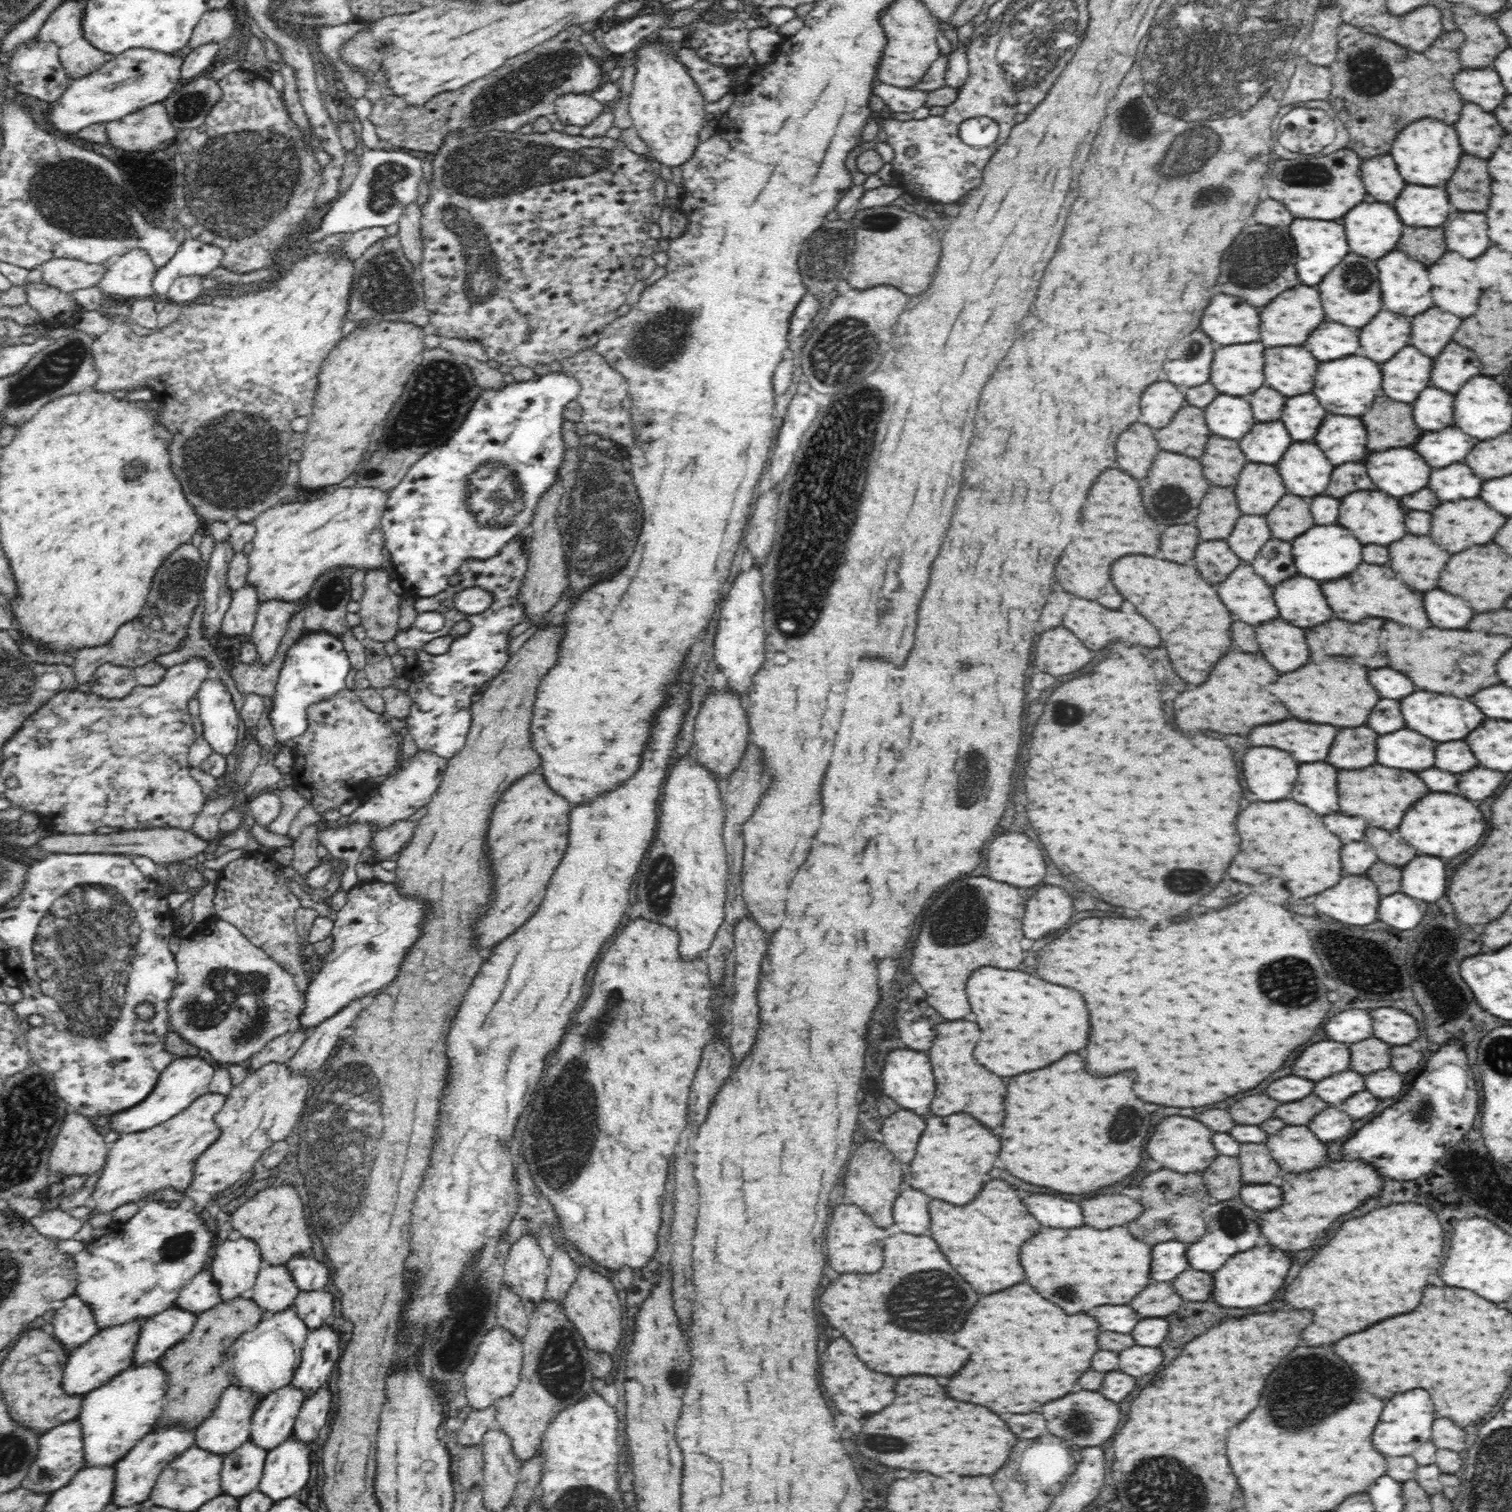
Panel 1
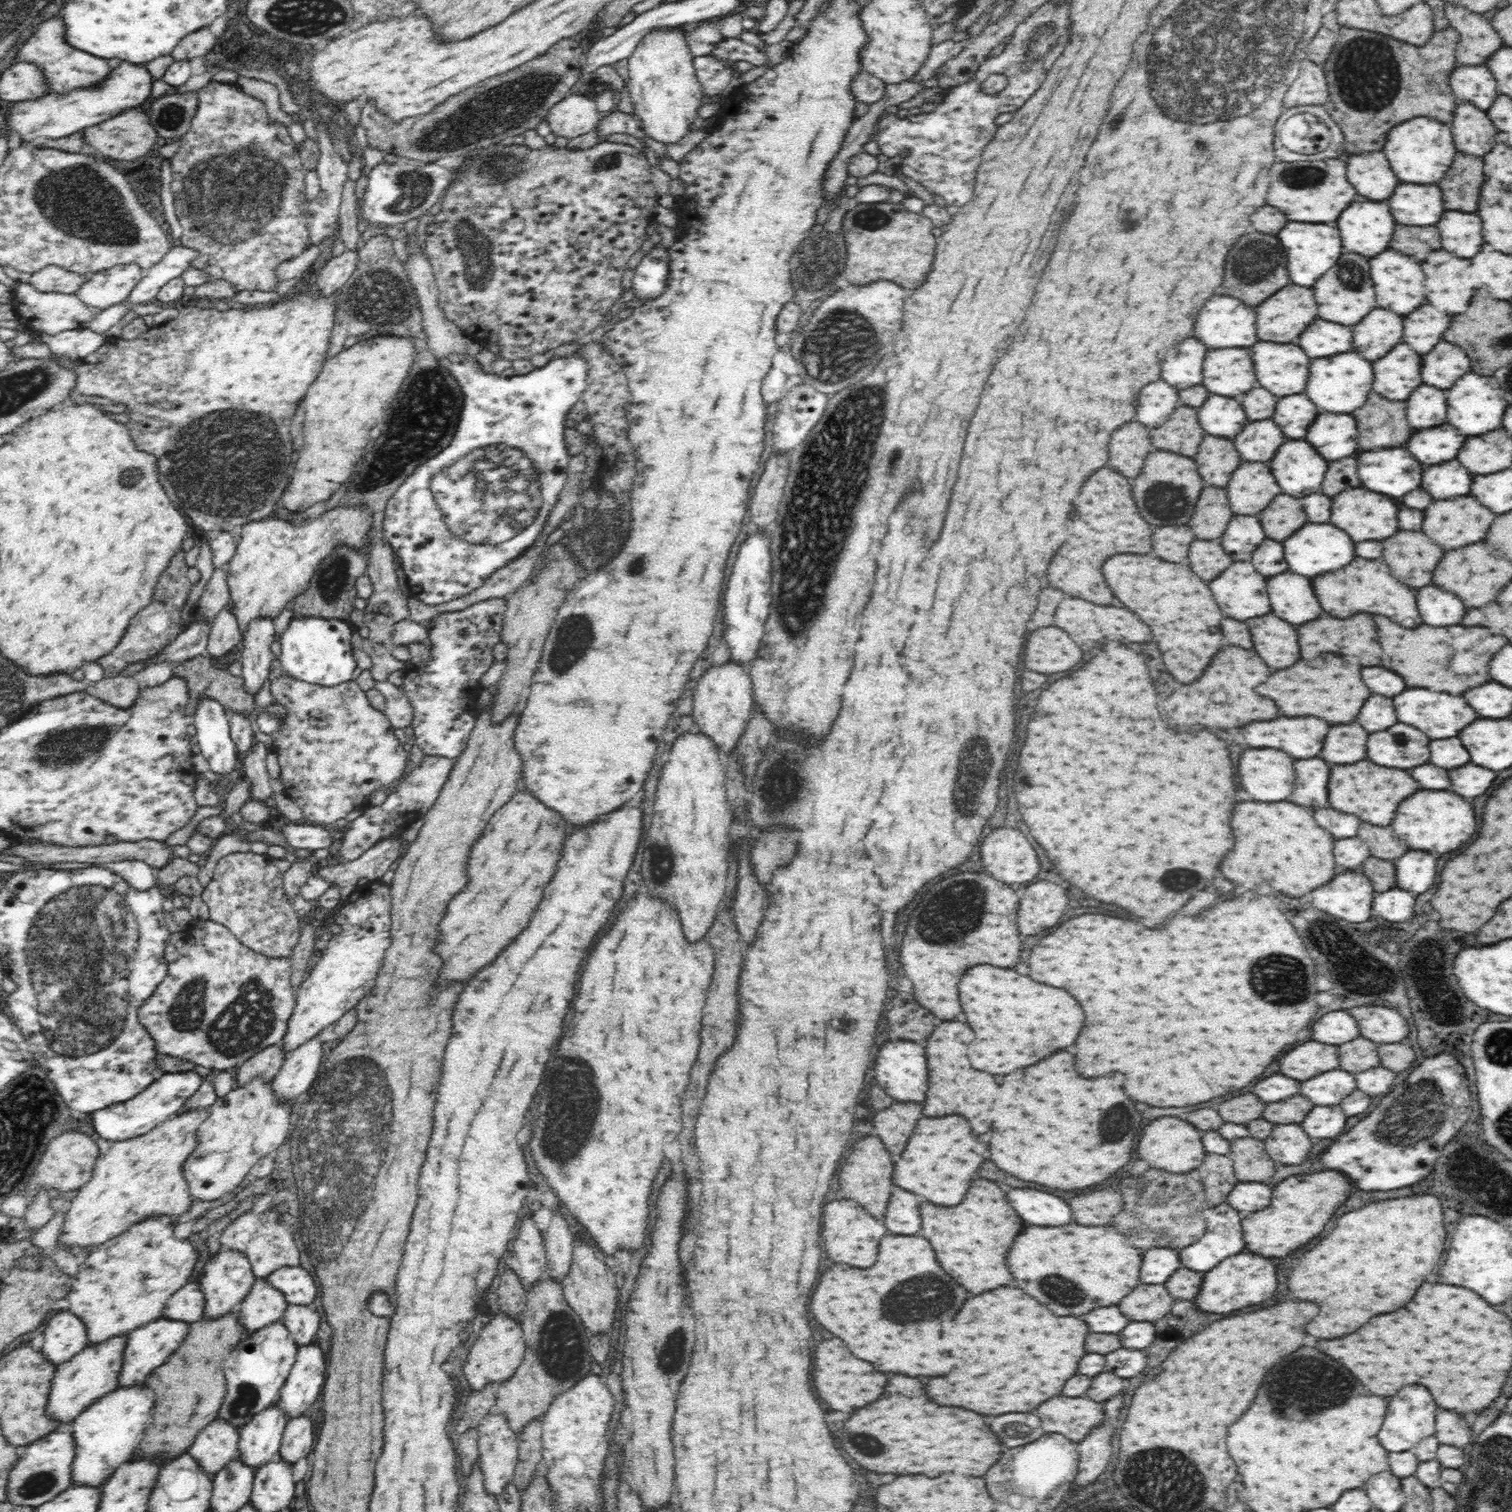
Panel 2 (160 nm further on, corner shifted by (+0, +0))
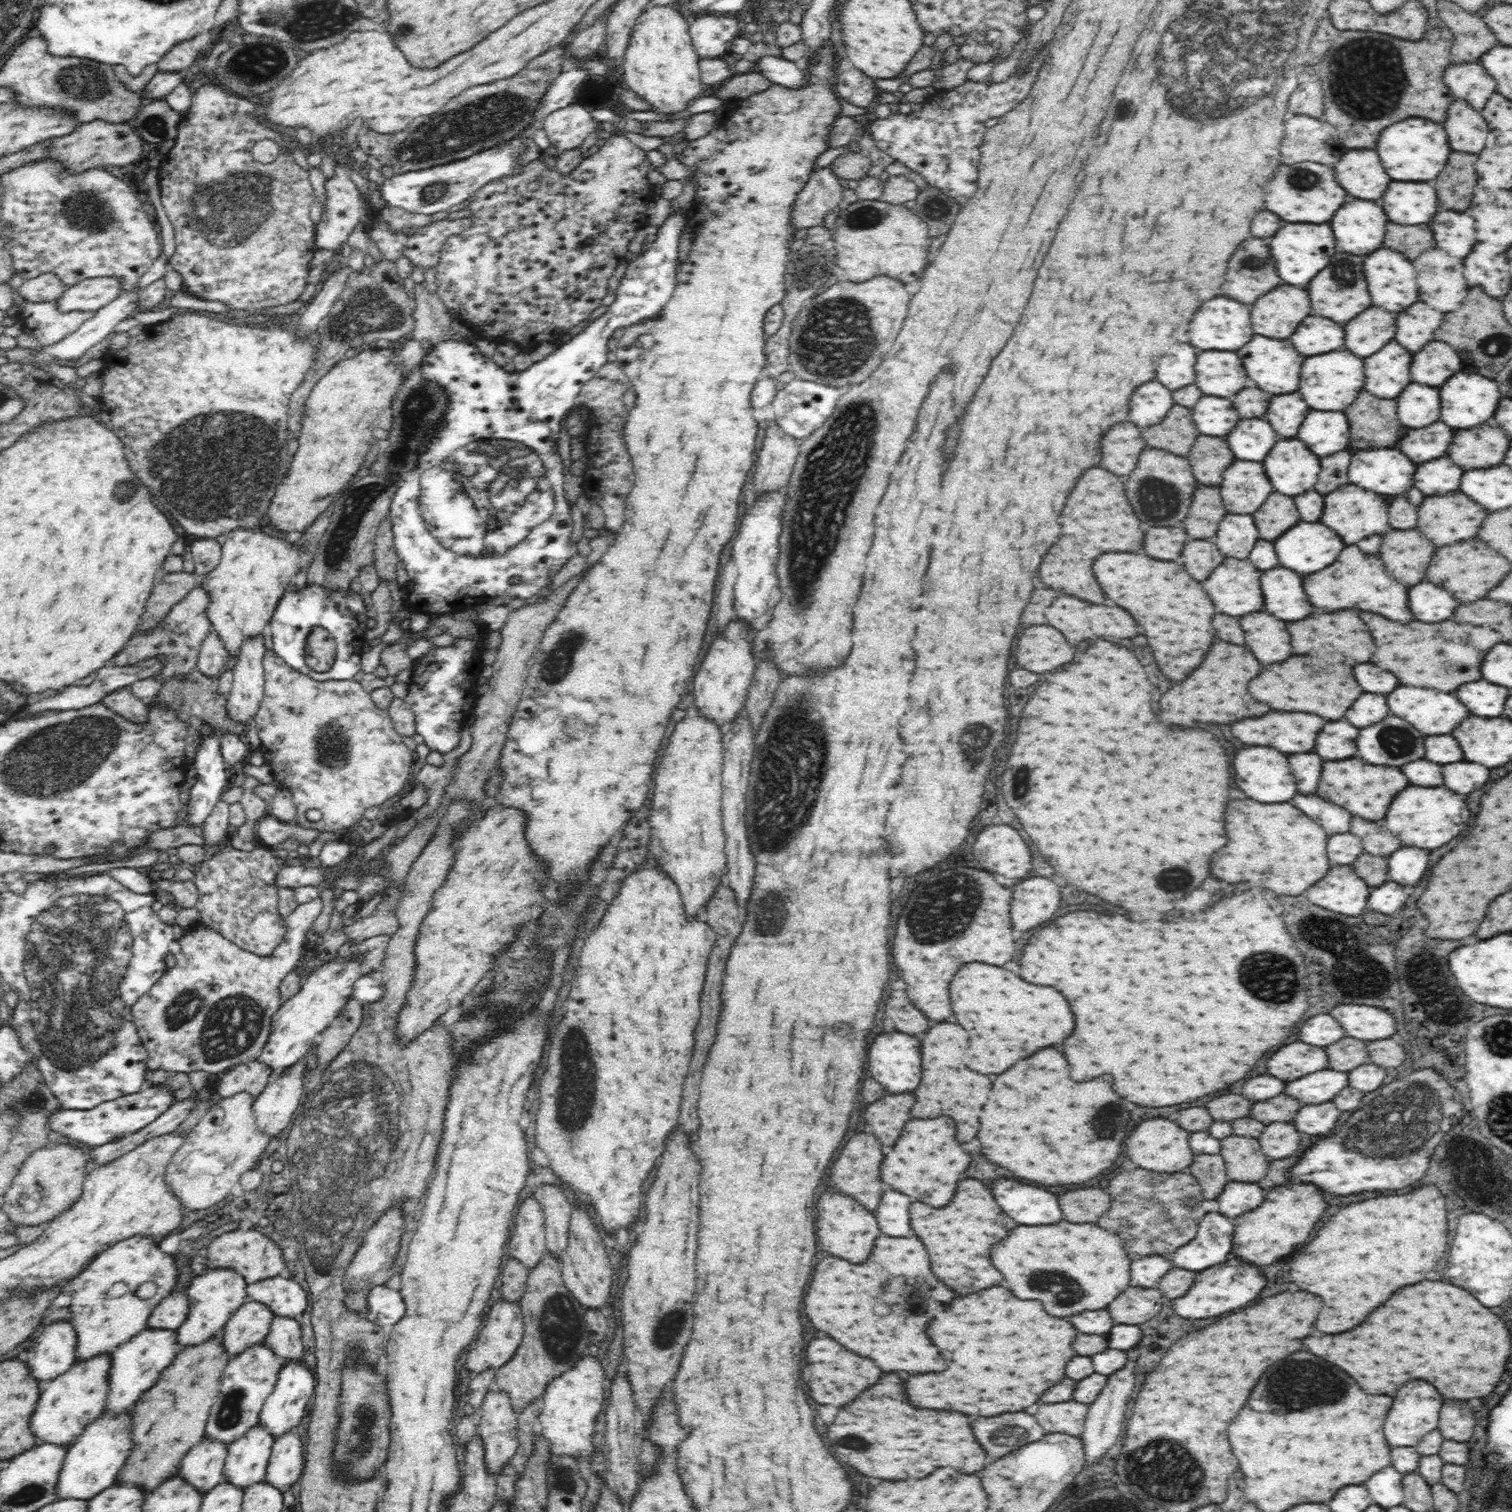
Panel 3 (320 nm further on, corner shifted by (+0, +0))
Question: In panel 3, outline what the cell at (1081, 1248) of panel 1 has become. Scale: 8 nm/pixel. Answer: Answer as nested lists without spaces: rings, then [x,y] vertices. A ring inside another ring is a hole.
[[[1066,1220],[1050,1226],[1018,1226],[1004,1240],[992,1246],[992,1264],[1004,1274],[1006,1288],[1010,1288],[1020,1300],[1030,1300],[1030,1286],[1038,1289],[1038,1300],[1044,1304],[1046,1312],[1058,1318],[1074,1316],[1084,1310],[1106,1308],[1120,1292],[1128,1288],[1130,1262],[1132,1260],[1124,1252],[1118,1234],[1102,1230],[1094,1224],[1070,1224]]]

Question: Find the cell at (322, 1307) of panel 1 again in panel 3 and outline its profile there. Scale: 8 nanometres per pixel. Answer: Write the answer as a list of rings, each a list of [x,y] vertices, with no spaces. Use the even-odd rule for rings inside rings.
[[[276,1316],[262,1343],[283,1358],[285,1364],[301,1360],[305,1348],[302,1345],[302,1329],[299,1318]]]

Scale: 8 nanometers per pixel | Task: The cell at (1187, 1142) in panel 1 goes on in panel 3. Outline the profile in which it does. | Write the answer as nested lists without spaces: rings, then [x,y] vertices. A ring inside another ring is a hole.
[[[1150,1118],[1140,1122],[1126,1140],[1126,1154],[1140,1168],[1164,1172],[1164,1174],[1170,1172],[1168,1175],[1172,1172],[1188,1170],[1188,1166],[1194,1161],[1192,1150],[1188,1146],[1188,1132],[1166,1118]]]

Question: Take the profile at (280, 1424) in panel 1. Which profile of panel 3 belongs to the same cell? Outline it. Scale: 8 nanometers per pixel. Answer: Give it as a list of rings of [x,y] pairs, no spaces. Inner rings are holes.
[[[258,1424],[245,1432],[245,1436],[227,1445],[227,1455],[223,1466],[224,1481],[238,1488],[244,1488],[244,1490],[258,1484],[260,1481],[264,1481],[271,1448],[275,1440],[263,1426]]]

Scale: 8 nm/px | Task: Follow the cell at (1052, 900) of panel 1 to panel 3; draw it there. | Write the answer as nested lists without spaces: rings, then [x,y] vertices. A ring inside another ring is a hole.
[[[1044,876],[1028,878],[1014,890],[1012,926],[1016,930],[1036,928],[1054,918],[1058,908],[1060,908],[1060,888]]]

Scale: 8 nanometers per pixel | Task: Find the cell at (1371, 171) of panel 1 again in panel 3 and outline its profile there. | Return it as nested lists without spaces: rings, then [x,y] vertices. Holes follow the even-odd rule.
[[[1343,150],[1343,155],[1332,166],[1336,170],[1336,180],[1340,180],[1340,186],[1362,200],[1376,200],[1382,198],[1382,194],[1386,192],[1386,186],[1390,184],[1388,174],[1382,168],[1382,162],[1378,158],[1378,154],[1374,150]]]

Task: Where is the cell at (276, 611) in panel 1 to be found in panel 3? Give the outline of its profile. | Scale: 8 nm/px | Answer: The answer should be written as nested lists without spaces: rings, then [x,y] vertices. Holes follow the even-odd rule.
[[[262,635],[252,636],[242,643],[233,669],[232,688],[228,695],[228,716],[247,724],[258,712],[264,694],[264,663],[266,647]]]

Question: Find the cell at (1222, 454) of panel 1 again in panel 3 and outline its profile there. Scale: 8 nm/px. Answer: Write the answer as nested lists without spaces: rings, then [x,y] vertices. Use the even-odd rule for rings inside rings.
[[[1198,436],[1188,454],[1188,460],[1200,484],[1216,486],[1222,482],[1222,472],[1234,462],[1234,456],[1224,438]]]

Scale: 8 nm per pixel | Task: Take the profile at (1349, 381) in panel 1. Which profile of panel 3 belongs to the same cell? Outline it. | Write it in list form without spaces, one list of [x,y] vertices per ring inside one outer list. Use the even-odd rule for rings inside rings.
[[[1336,350],[1336,352],[1328,352],[1328,354],[1320,354],[1320,356],[1312,356],[1304,360],[1298,392],[1308,402],[1308,406],[1314,410],[1342,412],[1356,400],[1362,386],[1364,386],[1362,358],[1354,356],[1348,350]]]

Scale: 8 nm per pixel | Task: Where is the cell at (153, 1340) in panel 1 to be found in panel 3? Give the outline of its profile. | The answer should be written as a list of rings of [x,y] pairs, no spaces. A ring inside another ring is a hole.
[[[145,1328],[140,1334],[132,1336],[128,1342],[120,1344],[116,1350],[110,1354],[111,1367],[108,1375],[108,1394],[105,1404],[105,1414],[124,1414],[140,1400],[140,1396],[152,1388],[162,1370],[166,1366],[170,1366],[176,1358],[176,1354],[181,1350],[182,1346],[176,1344],[177,1332],[172,1329],[162,1328]]]

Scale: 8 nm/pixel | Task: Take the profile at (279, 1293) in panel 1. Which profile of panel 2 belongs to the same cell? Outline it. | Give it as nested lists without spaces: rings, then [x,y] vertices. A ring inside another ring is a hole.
[[[257,1278],[248,1296],[237,1307],[237,1316],[246,1335],[281,1320],[286,1302],[282,1292],[274,1289],[265,1278]]]

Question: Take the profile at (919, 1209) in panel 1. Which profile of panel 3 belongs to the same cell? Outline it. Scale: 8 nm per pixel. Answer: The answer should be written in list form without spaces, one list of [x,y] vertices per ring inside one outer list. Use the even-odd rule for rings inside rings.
[[[884,1192],[880,1208],[878,1208],[878,1212],[874,1212],[882,1234],[896,1236],[896,1238],[914,1236],[914,1232],[910,1228],[910,1218],[908,1218],[908,1208],[912,1202],[914,1200],[910,1196],[904,1196],[898,1192]]]

